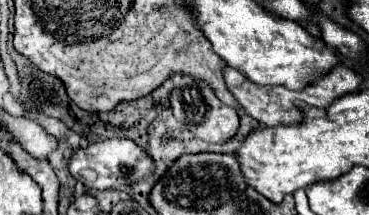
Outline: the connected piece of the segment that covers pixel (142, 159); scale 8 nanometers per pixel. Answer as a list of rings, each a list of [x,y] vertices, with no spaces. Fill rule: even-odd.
[[[110,138],[110,140],[94,142],[94,144],[88,144],[86,148],[80,148],[70,160],[70,174],[76,180],[82,180],[88,188],[114,190],[118,186],[130,186],[130,184],[142,182],[144,178],[156,174],[156,168],[154,168],[154,160],[150,160],[150,154],[134,140]]]

